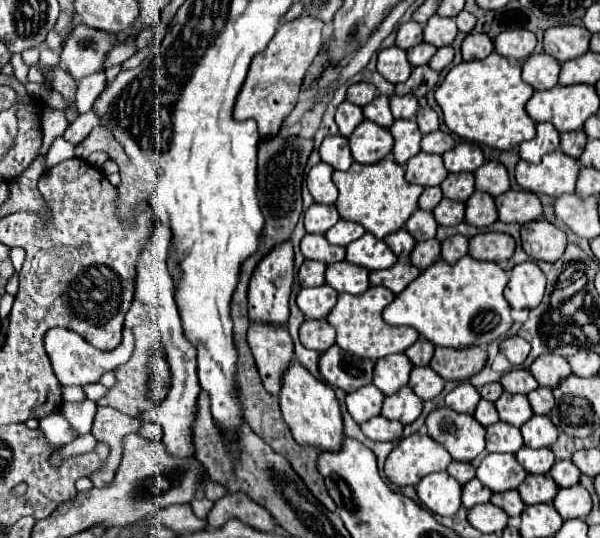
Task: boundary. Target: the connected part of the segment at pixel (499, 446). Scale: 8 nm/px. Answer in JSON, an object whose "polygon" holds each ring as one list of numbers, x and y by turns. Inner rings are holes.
{"polygon":[[496,422,486,428,486,450,488,452,518,452,524,446,520,428,506,422]]}

